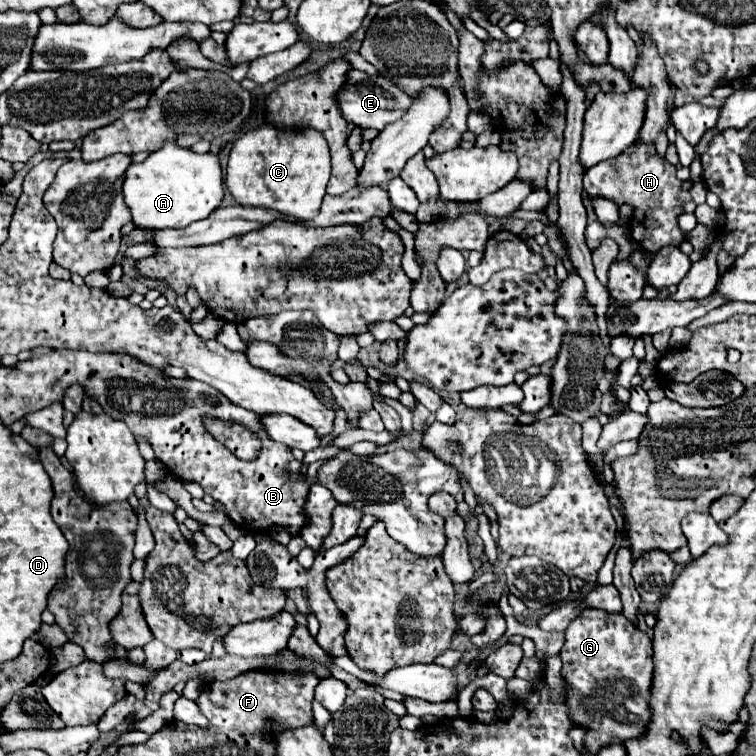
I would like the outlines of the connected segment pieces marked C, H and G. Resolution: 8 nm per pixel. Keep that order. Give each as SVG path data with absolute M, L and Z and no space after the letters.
M261 125L235 141L225 171L225 185L235 203L243 207L275 209L287 217L307 221L319 213L329 173L329 147L319 131L283 133Z
M633 145L627 151L623 151L619 157L607 159L603 163L597 163L589 171L585 171L585 175L583 175L583 189L587 193L591 193L591 195L599 195L599 197L605 197L609 201L615 201L617 205L623 205L623 203L631 205L633 207L631 237L633 237L635 243L639 243L641 247L651 251L651 255L655 255L661 247L665 247L665 245L679 245L685 239L685 235L677 229L677 217L681 215L681 203L691 201L691 195L681 189L681 181L675 177L675 171L677 169L671 163L667 163L665 159L661 159L657 155L655 147Z
M583 609L567 627L565 631L565 643L561 649L563 669L561 675L567 683L567 705L571 719L575 719L577 725L583 725L589 729L585 737L585 745L591 753L597 753L603 743L607 743L607 737L619 737L619 739L639 739L645 735L647 725L653 717L651 713L651 683L653 683L653 649L651 639L637 629L629 619L623 617L623 613L607 613L599 609Z

